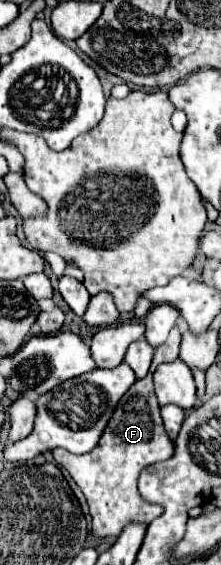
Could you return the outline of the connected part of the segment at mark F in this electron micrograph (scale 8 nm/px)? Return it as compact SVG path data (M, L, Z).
M175 326L167 342L155 350L151 372L143 380L137 380L131 390L125 392L125 396L119 400L109 424L105 426L105 434L101 434L101 440L97 442L97 448L85 454L71 454L65 448L53 448L51 452L55 462L67 468L75 484L85 494L91 510L91 536L97 540L109 536L117 538L127 522L149 524L163 512L159 504L149 504L147 500L141 500L141 494L137 490L137 478L145 466L169 460L173 456L175 444L169 440L163 428L159 404L153 390L153 372L161 362L173 362L179 356L179 342L181 336Z

